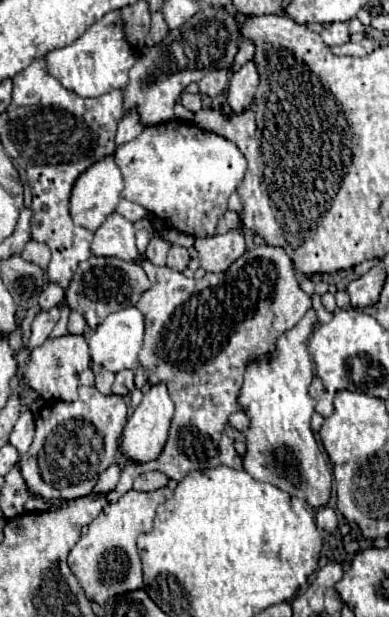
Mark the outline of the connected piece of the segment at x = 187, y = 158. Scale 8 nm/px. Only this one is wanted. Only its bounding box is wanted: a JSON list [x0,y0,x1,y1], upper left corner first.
[113,120,247,238]

